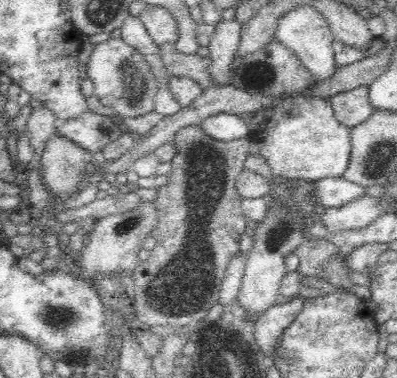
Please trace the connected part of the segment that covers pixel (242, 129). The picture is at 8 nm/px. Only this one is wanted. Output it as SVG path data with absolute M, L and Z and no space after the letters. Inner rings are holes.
M218 113L200 123L205 135L217 141L233 141L249 134L248 124L238 115Z

